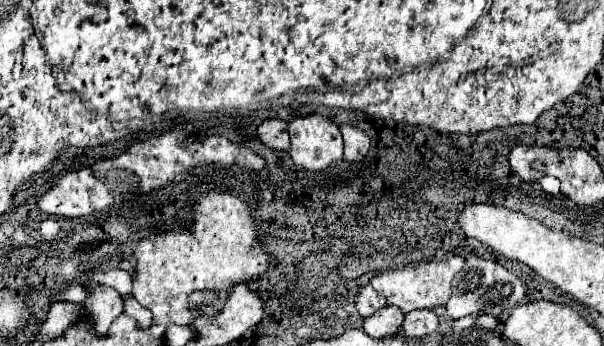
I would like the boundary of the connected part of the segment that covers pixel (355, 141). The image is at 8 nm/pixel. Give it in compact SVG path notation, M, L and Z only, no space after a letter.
M340 125L340 129L344 135L344 159L346 161L364 159L368 155L370 137L354 125Z

